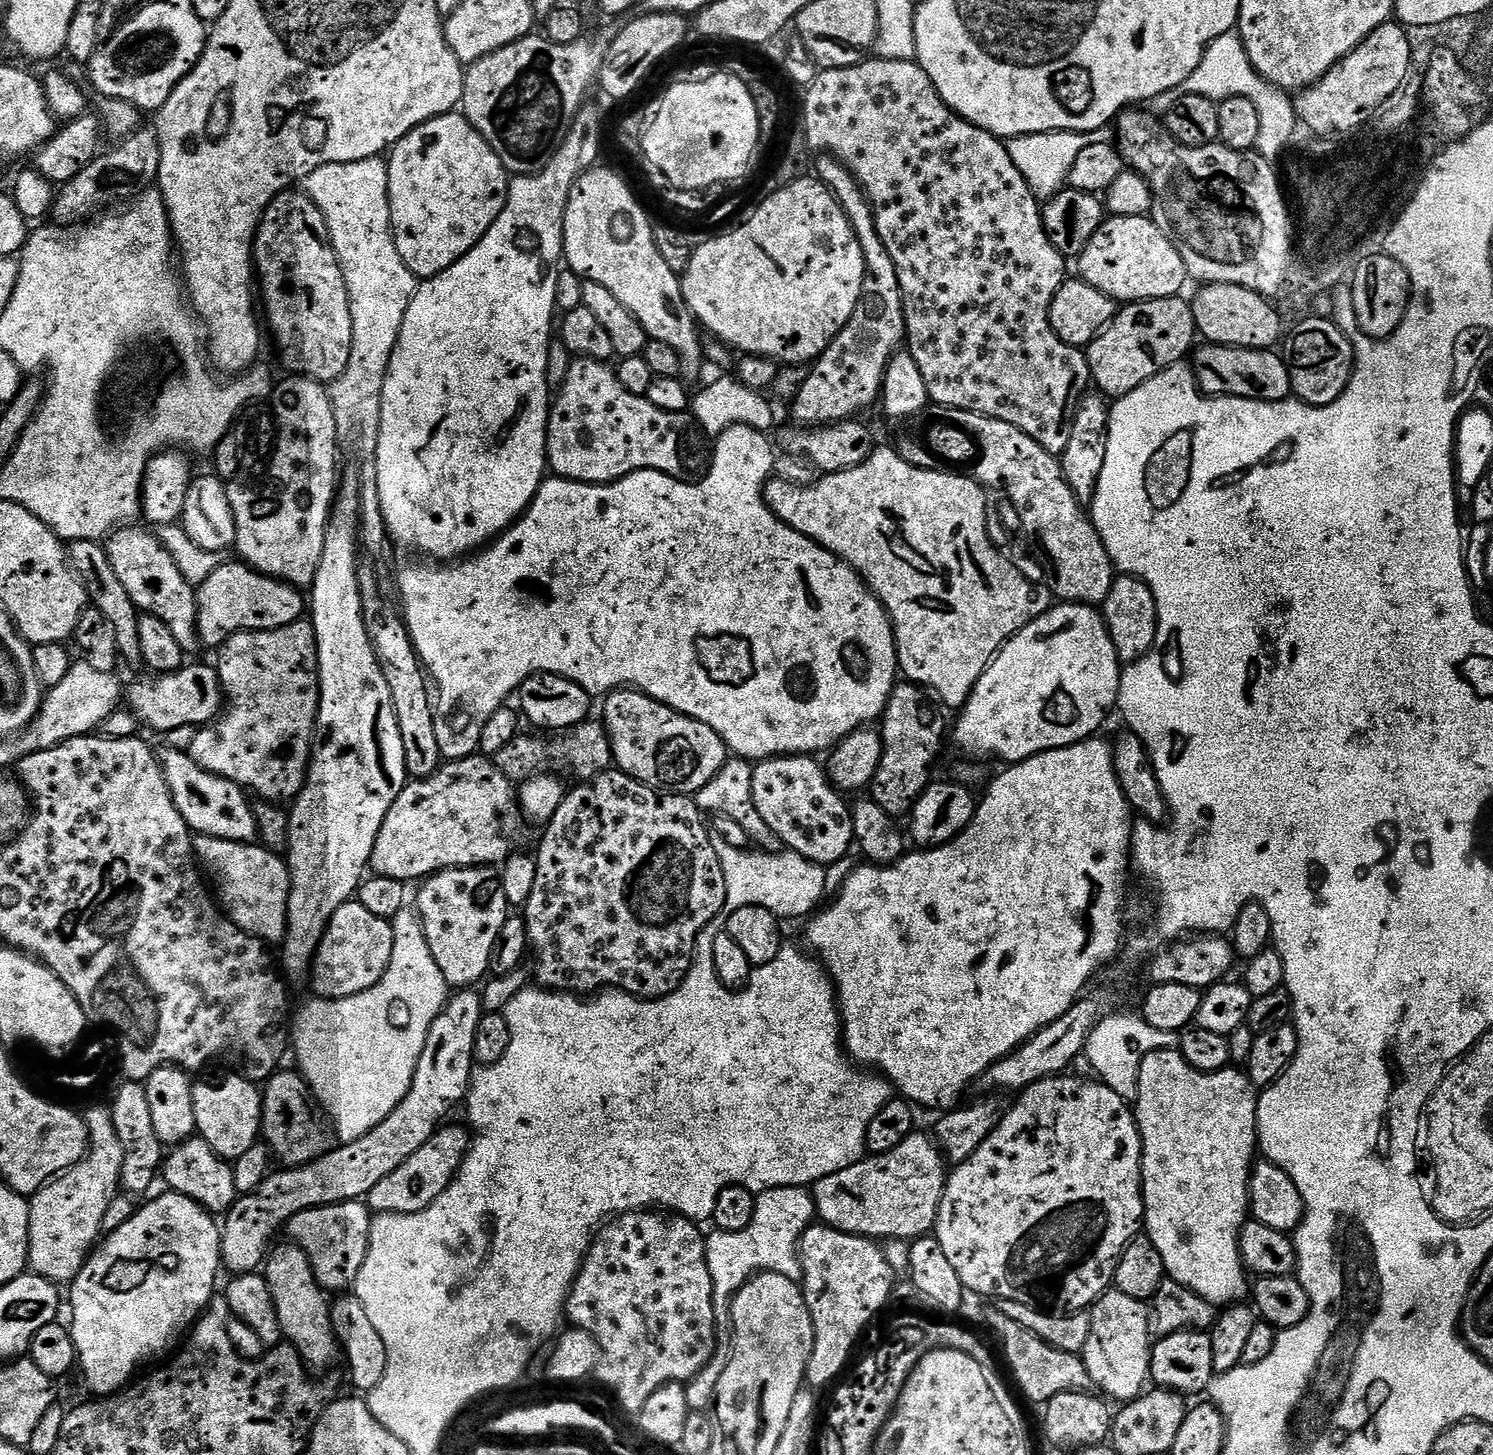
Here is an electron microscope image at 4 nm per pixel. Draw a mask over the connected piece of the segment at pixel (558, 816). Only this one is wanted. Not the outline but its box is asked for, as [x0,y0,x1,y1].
[522,770,726,1000]

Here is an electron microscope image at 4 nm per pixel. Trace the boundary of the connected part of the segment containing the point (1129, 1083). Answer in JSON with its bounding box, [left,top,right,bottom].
[1086,1010,1178,1101]

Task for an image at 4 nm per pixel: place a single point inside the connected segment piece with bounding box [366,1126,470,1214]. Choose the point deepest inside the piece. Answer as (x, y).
(428, 1172)

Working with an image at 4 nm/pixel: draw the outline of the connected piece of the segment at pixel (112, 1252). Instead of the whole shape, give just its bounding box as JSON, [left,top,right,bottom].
[70,1190,222,1397]

